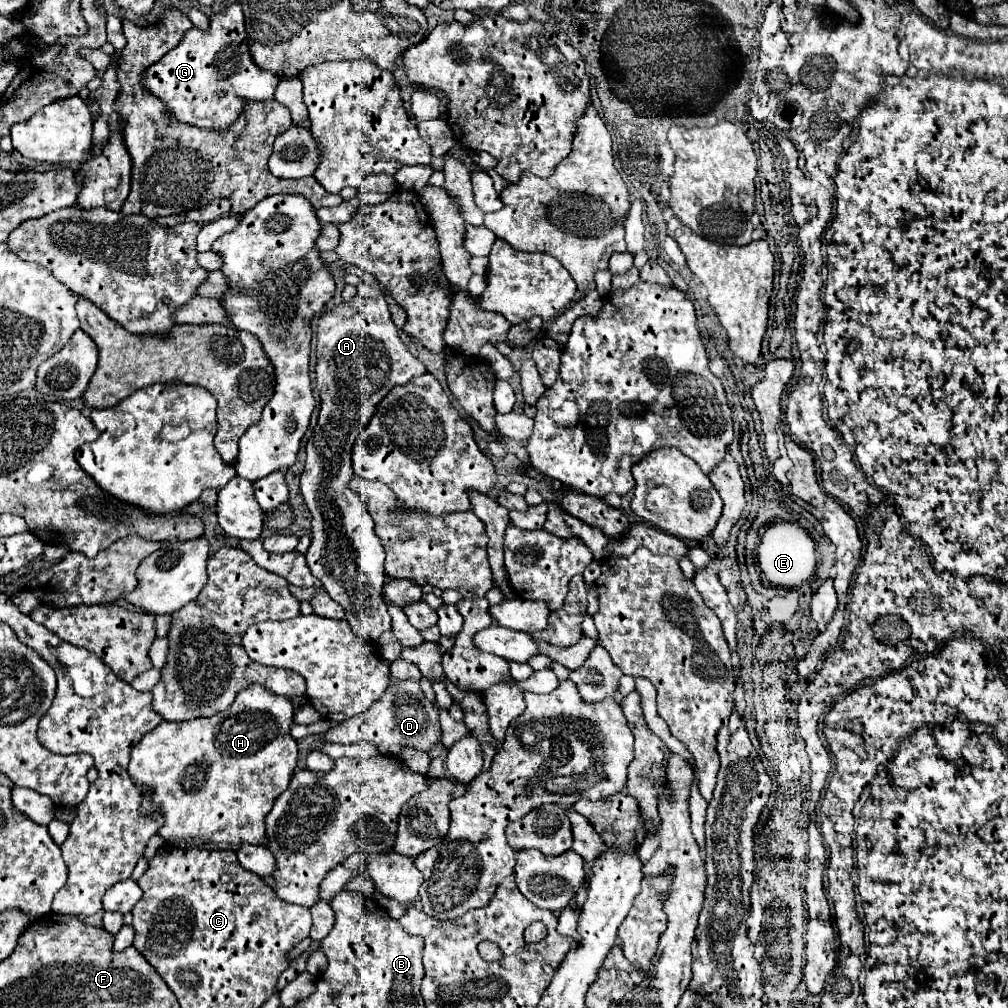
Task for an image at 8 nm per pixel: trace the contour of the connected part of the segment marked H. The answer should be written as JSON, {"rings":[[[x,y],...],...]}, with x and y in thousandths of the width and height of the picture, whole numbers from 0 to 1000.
{"rings":[[[246,680],[246,684],[240,684],[222,707],[181,717],[161,715],[151,727],[139,733],[127,757],[127,767],[133,777],[153,781],[153,793],[143,793],[139,805],[151,807],[151,801],[163,805],[163,820],[157,828],[171,840],[232,844],[238,836],[260,838],[264,832],[262,813],[274,791],[284,785],[296,753],[296,741],[288,729],[290,715],[292,699],[288,691],[270,689],[266,684],[260,684],[260,680]]]}

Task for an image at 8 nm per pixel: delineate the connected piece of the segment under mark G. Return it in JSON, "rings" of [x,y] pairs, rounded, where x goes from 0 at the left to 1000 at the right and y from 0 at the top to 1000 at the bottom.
{"rings":[[[236,3],[228,5],[222,13],[212,15],[208,19],[208,31],[200,33],[198,29],[188,29],[179,45],[149,64],[141,76],[143,88],[165,104],[165,110],[173,120],[218,132],[234,120],[242,110],[244,100],[272,98],[276,80],[276,74],[258,68],[250,61],[244,45],[242,13]]]}

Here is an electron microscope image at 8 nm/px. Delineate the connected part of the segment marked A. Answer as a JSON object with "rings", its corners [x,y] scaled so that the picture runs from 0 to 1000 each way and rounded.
{"rings":[[[357,281],[349,299],[317,314],[313,344],[313,384],[317,388],[317,414],[312,434],[304,439],[304,465],[298,485],[310,509],[310,539],[304,559],[323,588],[343,606],[343,616],[355,632],[373,638],[387,624],[387,610],[379,596],[381,545],[371,529],[371,515],[357,493],[343,481],[351,473],[349,443],[361,428],[373,402],[393,382],[419,372],[419,360],[405,348],[389,320],[381,285]]]}

